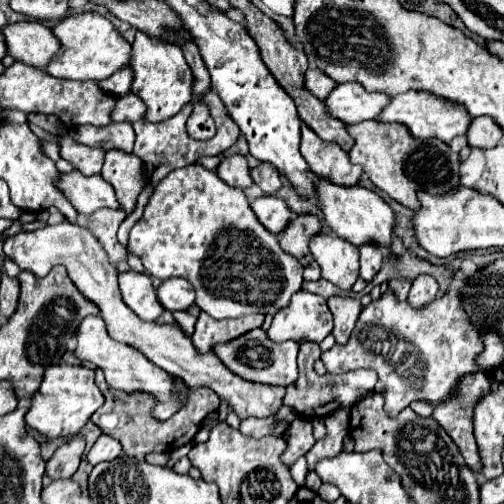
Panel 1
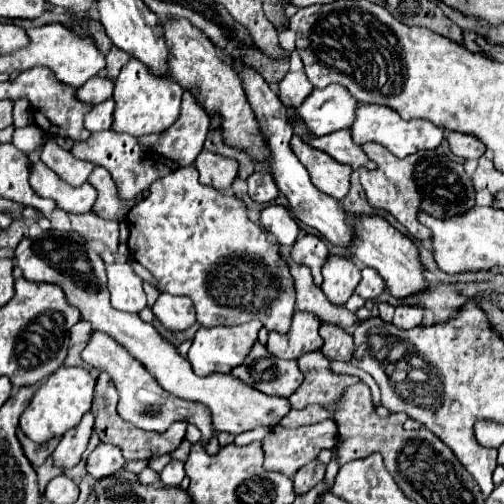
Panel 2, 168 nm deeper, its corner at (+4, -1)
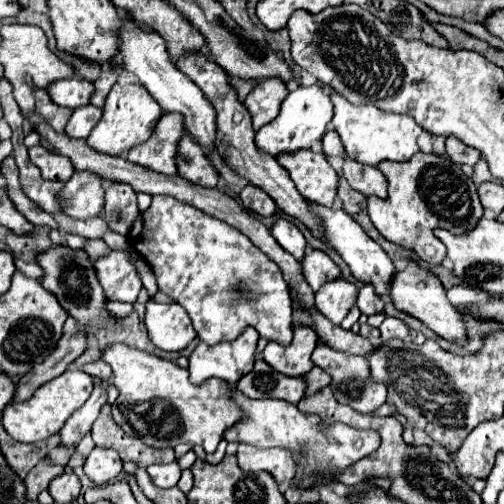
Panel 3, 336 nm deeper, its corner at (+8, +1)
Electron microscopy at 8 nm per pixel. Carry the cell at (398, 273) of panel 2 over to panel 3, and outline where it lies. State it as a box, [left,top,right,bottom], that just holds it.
[390,259,464,343]

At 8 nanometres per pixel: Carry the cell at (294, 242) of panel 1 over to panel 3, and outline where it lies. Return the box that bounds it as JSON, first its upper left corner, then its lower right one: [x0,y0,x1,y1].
[302,249,340,291]

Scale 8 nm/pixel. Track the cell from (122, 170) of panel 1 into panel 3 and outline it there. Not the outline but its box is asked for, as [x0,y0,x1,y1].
[60,173,104,217]

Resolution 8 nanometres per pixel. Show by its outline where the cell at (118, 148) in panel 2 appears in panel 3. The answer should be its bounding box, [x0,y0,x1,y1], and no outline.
[104,181,138,235]

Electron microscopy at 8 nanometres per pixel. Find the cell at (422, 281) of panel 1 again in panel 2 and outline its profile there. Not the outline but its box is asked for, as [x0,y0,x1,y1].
[392,307,424,331]

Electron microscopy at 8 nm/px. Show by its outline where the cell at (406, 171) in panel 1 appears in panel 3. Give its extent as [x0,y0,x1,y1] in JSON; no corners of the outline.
[368,153,484,265]

